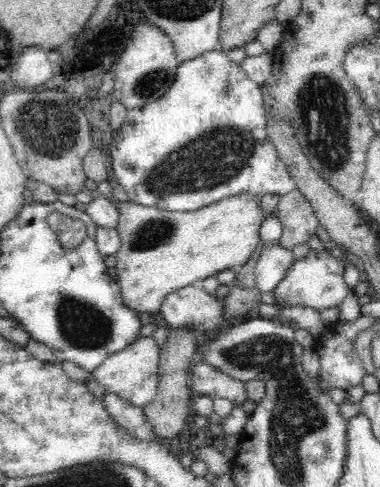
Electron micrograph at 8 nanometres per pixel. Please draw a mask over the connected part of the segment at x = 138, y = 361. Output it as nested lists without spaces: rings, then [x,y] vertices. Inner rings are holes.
[[[153,336],[141,337],[132,345],[128,345],[128,348],[106,358],[92,372],[92,377],[107,393],[119,395],[128,403],[143,408],[156,395],[156,385],[159,383],[159,358],[158,342]]]

